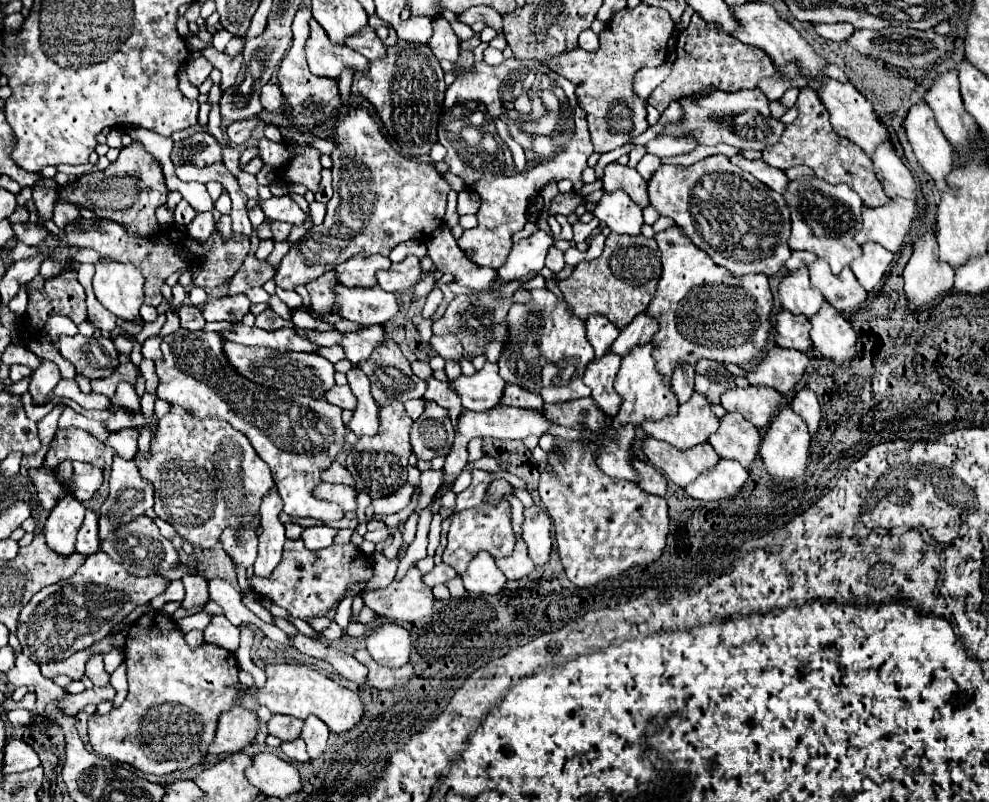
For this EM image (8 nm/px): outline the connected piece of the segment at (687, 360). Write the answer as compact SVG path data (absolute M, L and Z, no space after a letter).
M671 228L655 236L661 250L661 280L645 314L657 320L659 330L651 344L657 370L663 382L671 386L673 372L681 364L695 366L697 360L725 360L741 368L757 364L765 356L765 346L771 332L773 294L765 274L733 276L717 266L703 250L697 250L681 234L681 228Z

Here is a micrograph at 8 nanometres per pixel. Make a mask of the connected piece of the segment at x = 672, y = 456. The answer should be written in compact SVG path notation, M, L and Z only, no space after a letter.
M647 438L643 444L643 450L649 462L657 470L661 470L669 480L673 480L679 488L685 488L697 476L713 470L719 462L717 452L713 450L711 444L701 444L701 446L695 446L693 450L679 452L667 442Z

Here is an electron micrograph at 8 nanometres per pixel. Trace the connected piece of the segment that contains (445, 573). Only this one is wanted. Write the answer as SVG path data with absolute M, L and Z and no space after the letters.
M437 564L431 572L427 573L423 576L423 582L427 584L427 586L437 586L437 584L447 584L453 576L457 576L455 572L453 572L453 568L451 566L445 566L445 564Z

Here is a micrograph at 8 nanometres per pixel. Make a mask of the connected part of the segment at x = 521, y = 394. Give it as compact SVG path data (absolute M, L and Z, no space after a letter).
M509 384L509 388L505 388L505 398L501 400L505 406L519 406L519 408L535 408L541 410L543 408L543 398L539 394L533 394L521 386L513 386Z

